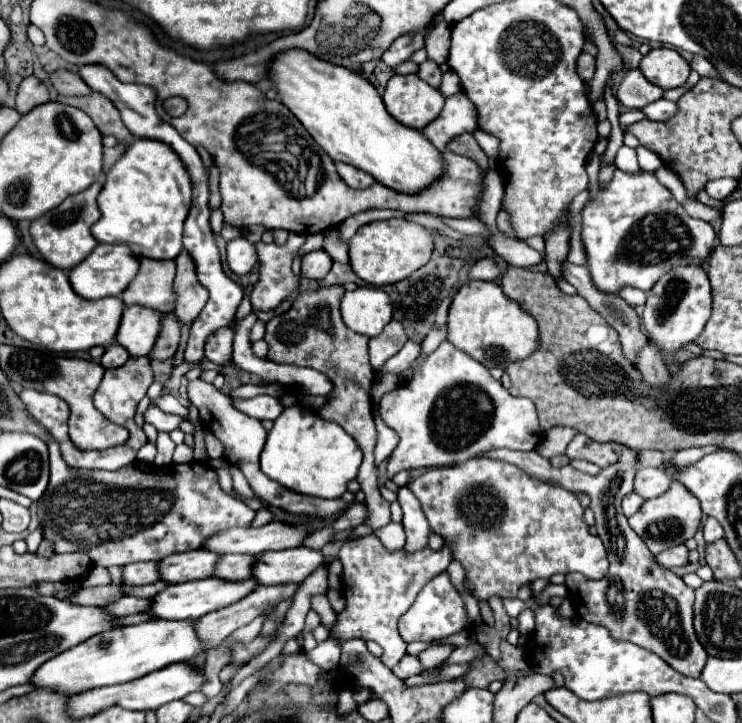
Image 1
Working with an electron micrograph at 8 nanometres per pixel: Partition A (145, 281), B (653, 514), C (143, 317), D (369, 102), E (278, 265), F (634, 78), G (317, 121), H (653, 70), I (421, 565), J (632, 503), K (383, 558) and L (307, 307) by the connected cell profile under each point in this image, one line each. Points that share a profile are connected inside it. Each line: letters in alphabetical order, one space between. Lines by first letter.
A
B
C
D G
E
F
H
I K
J
L

